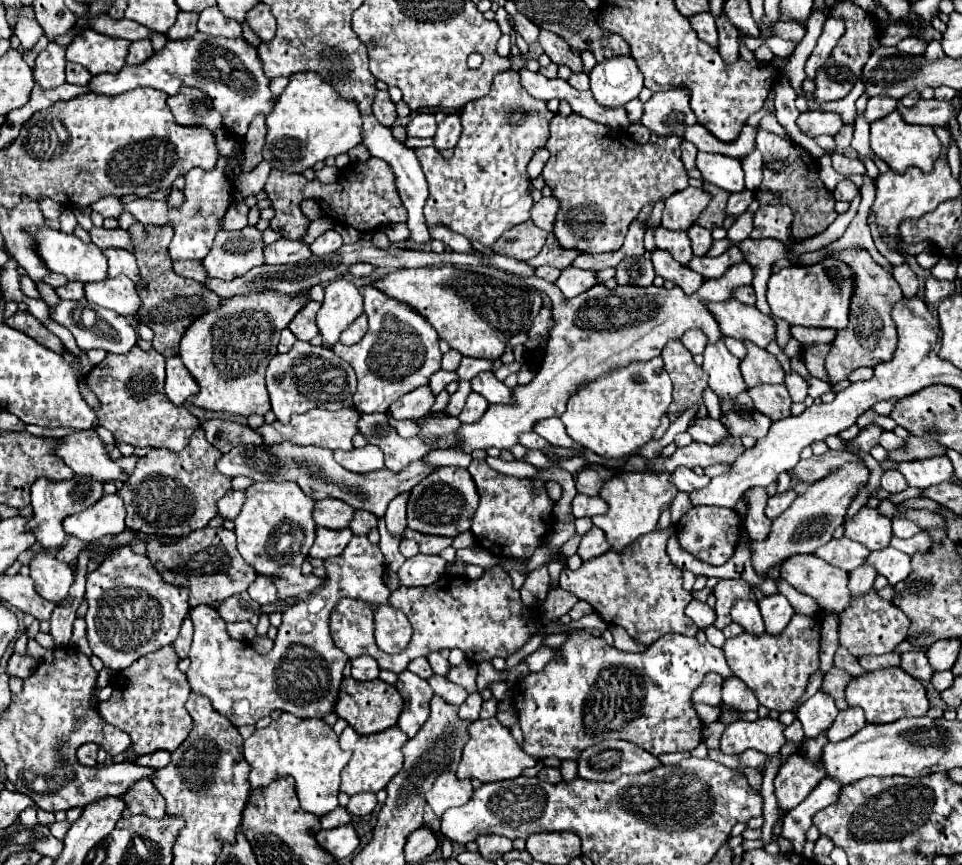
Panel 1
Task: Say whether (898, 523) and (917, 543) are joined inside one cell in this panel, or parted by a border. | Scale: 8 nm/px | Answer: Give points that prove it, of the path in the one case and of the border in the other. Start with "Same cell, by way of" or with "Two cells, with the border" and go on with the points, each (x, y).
Two cells, with the border (892, 535), (895, 535), (897, 538), (900, 539), (907, 539), (911, 538), (911, 536), (914, 536), (915, 534), (918, 534), (921, 531)

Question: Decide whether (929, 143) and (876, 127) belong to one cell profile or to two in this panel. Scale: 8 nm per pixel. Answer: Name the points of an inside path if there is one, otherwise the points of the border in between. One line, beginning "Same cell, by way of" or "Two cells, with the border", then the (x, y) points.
Same cell, by way of (905, 132)

